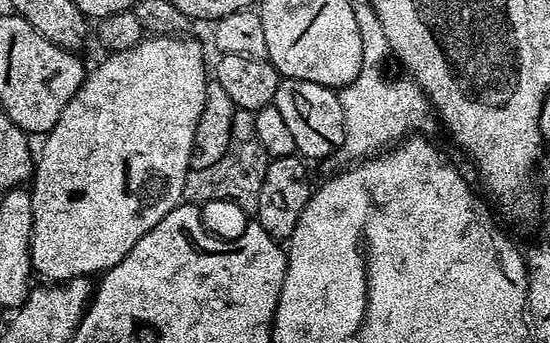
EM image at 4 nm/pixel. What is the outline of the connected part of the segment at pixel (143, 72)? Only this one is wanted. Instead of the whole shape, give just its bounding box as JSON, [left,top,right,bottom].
[31,33,207,285]

